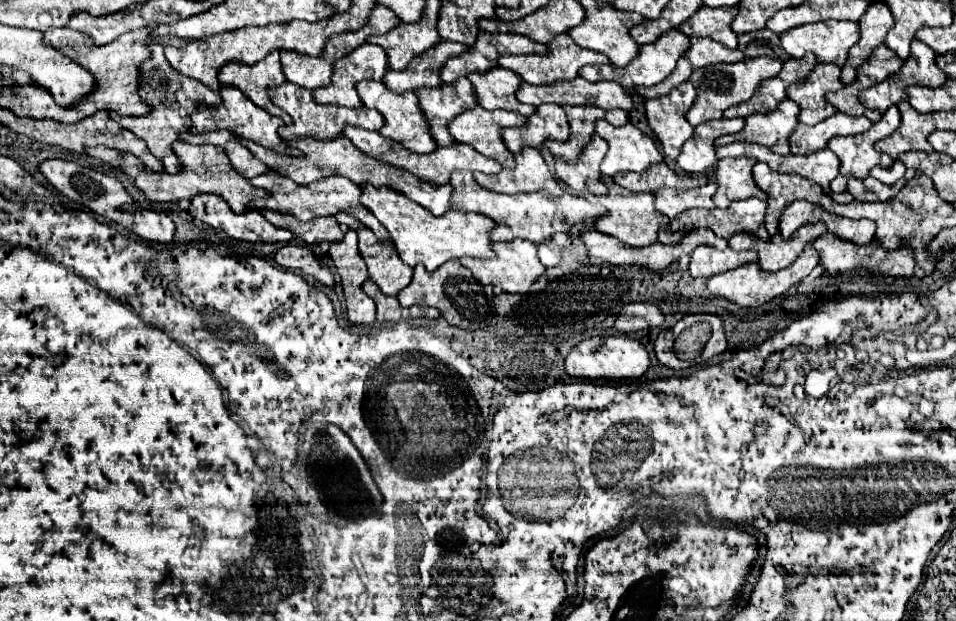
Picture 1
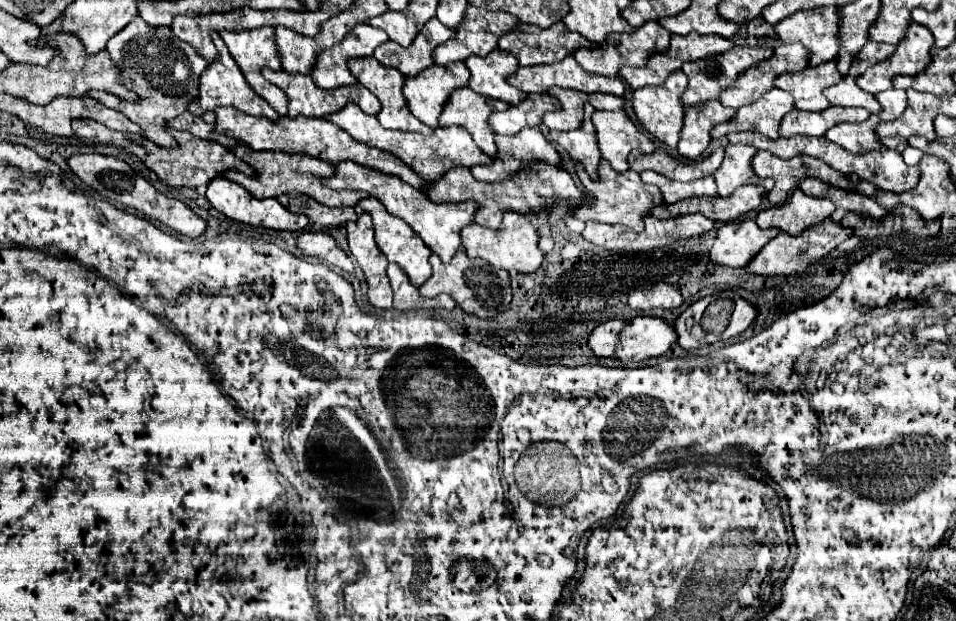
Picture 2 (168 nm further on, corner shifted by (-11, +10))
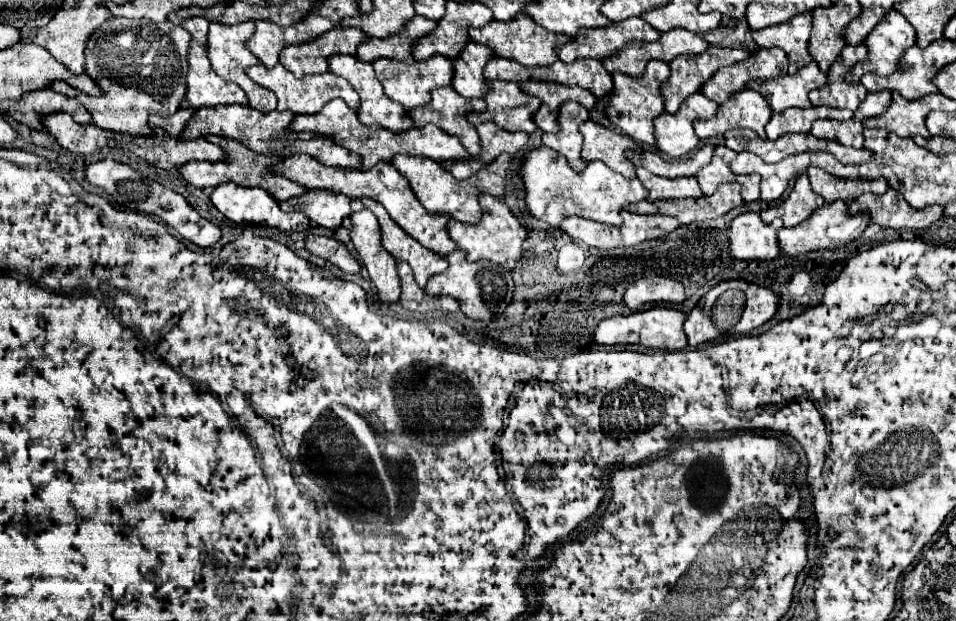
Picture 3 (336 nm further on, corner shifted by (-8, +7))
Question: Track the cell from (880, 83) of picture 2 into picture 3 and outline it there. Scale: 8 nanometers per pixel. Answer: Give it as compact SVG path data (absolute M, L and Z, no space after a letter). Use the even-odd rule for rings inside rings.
M892 11L884 17L880 27L870 33L866 45L868 61L860 63L862 71L888 77L900 69L904 51L916 45L916 29L898 11Z

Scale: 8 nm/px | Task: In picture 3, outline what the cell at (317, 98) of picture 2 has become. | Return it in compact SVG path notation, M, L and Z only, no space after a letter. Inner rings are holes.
M256 65L256 67L248 67L246 73L258 85L274 91L274 95L278 97L278 111L286 111L288 109L288 111L292 111L296 115L302 115L302 113L318 113L334 97L342 97L354 111L360 109L360 97L358 97L358 93L352 89L352 85L348 85L348 81L344 81L342 77L338 77L334 73L324 73L324 75L316 75L316 77L296 79L282 65L276 65L276 69L268 69L264 65Z

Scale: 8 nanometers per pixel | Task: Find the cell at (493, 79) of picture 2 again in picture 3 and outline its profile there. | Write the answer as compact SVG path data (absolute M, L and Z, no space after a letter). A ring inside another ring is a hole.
M470 41L460 57L454 59L454 79L452 89L456 89L466 99L484 99L490 93L490 83L484 77L484 65L494 57L488 45Z

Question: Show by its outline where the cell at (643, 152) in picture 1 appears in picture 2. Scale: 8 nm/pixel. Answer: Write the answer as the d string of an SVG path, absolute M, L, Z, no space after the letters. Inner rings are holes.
M623 110L595 112L591 120L597 132L597 144L599 144L601 156L609 160L615 170L625 172L629 168L629 162L627 162L629 152L633 148L639 148L641 142L645 142L645 136L625 116Z

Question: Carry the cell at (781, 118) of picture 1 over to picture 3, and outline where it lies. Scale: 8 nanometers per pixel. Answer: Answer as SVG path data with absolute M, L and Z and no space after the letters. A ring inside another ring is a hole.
M744 89L736 93L736 97L718 107L716 117L708 121L698 121L694 125L696 135L700 139L708 139L714 135L722 135L730 129L752 129L760 137L766 137L764 125L772 117L772 107L768 105L766 97L758 91Z

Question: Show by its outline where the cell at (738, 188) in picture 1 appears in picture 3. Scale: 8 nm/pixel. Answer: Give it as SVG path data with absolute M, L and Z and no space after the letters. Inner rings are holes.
M720 145L720 147L716 147L716 157L712 157L710 165L706 165L704 169L700 169L700 173L696 173L700 189L706 195L712 195L720 185L736 181L736 175L730 169L730 163L736 155L738 155L736 151Z

